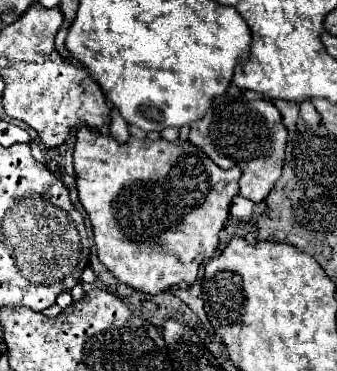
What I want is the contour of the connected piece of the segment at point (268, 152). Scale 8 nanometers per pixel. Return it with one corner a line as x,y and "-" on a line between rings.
224,94
214,100
202,120
190,124
190,142
196,148
202,148
202,152
206,152
206,156
220,168
238,166
242,170
240,196
252,202
262,202
280,178
288,130
282,124
282,114
272,102
248,98
244,94

